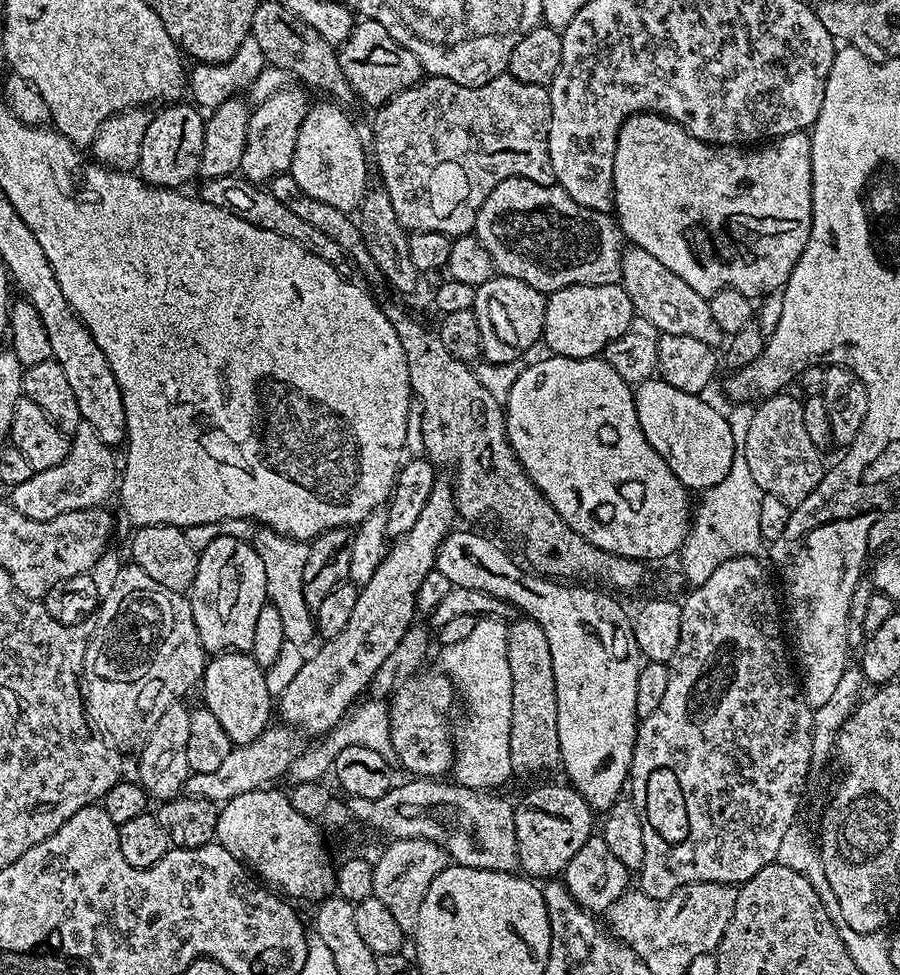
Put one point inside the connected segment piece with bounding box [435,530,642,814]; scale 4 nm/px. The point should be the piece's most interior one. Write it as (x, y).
(597, 661)

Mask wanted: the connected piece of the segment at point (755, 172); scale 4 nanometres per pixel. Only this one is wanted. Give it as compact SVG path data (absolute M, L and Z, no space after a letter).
M636 112L628 116L621 126L616 139L616 153L612 159L612 186L610 195L614 205L614 219L624 233L629 245L646 250L646 254L654 254L666 270L678 274L686 286L694 286L698 294L710 297L723 288L737 288L742 294L753 298L783 289L788 283L790 274L810 238L812 225L812 138L807 131L791 132L785 136L777 136L759 146L733 146L731 144L708 144L704 140L694 138L678 122L660 116L656 112Z

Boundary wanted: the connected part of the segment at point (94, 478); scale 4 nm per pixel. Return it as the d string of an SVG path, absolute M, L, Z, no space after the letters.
M81 420L78 430L71 433L66 458L62 458L62 462L58 462L58 466L50 466L50 470L33 472L30 478L26 478L26 482L22 482L22 486L14 486L10 490L12 507L18 514L26 514L26 518L31 520L49 520L58 518L58 514L70 514L74 510L86 510L107 505L109 503L108 495L111 492L113 495L118 484L118 456L116 460L116 456L112 452L115 452L113 445L102 442L102 438L98 438L98 430L94 430L94 426L90 426L90 422Z

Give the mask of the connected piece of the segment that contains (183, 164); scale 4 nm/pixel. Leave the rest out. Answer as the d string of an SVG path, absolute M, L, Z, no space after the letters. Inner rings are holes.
M172 102L153 115L146 135L142 137L142 154L138 175L154 188L183 189L187 180L197 179L202 162L202 134L205 113L191 103ZM192 107L192 108L191 108Z

